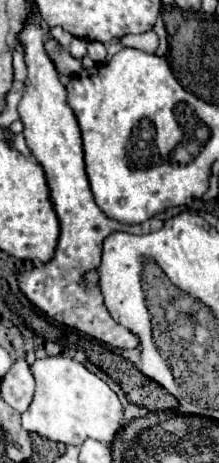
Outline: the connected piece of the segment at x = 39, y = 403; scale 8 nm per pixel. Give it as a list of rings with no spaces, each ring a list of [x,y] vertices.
[[[65,356],[35,360],[31,372],[35,376],[37,390],[29,410],[23,412],[23,428],[27,432],[37,432],[39,436],[65,446],[81,446],[87,438],[113,444],[115,434],[125,426],[123,404],[101,378],[91,374],[83,364]]]

